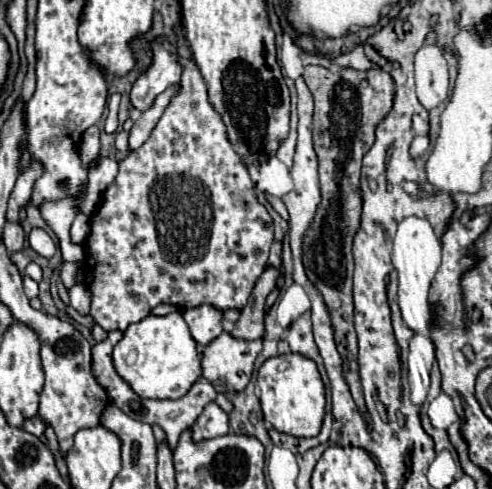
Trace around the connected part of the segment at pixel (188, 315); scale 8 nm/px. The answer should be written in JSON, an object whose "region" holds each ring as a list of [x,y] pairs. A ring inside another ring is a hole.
{"region":[[[211,304],[187,308],[183,312],[183,318],[199,346],[207,346],[207,342],[211,342],[223,332],[223,310]]]}

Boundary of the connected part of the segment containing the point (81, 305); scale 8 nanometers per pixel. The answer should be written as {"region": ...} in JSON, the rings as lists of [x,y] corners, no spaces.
{"region":[[[75,282],[71,288],[69,288],[69,296],[71,296],[71,306],[81,312],[81,314],[87,314],[89,312],[89,304],[91,304],[91,294],[87,290],[87,286],[83,282]]]}

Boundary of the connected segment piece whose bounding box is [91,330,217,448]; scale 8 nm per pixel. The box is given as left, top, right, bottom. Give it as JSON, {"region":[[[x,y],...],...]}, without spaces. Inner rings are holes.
{"region":[[[121,330],[109,332],[109,336],[107,336],[103,342],[97,342],[97,344],[93,346],[93,350],[91,350],[91,354],[93,354],[93,374],[95,374],[97,382],[107,390],[111,402],[113,402],[119,410],[123,410],[123,412],[125,412],[129,418],[133,418],[133,420],[161,426],[161,428],[165,430],[165,434],[167,434],[169,446],[175,448],[175,442],[179,440],[179,434],[181,434],[183,430],[187,430],[187,428],[195,422],[195,418],[199,418],[199,414],[203,412],[203,406],[207,406],[207,402],[213,402],[215,396],[217,396],[217,392],[215,392],[215,388],[213,388],[209,382],[197,380],[197,382],[191,386],[191,390],[189,390],[183,398],[177,398],[177,400],[149,400],[149,398],[137,396],[137,394],[133,392],[133,388],[117,374],[117,370],[115,370],[115,366],[113,366],[113,360],[111,360],[113,346],[119,342],[121,336],[123,336]]]}

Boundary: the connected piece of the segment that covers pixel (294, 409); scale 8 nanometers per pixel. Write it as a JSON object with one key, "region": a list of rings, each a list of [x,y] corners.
{"region":[[[303,354],[269,358],[259,368],[257,384],[261,390],[259,398],[263,402],[263,416],[273,424],[273,428],[297,438],[309,438],[319,434],[325,416],[325,386],[319,376],[317,364],[311,358],[305,358]]]}

